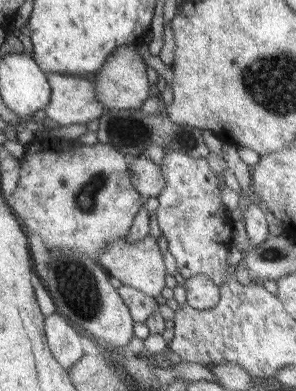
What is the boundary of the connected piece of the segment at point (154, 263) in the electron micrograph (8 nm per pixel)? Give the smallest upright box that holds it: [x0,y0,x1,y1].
[99,235,165,300]

